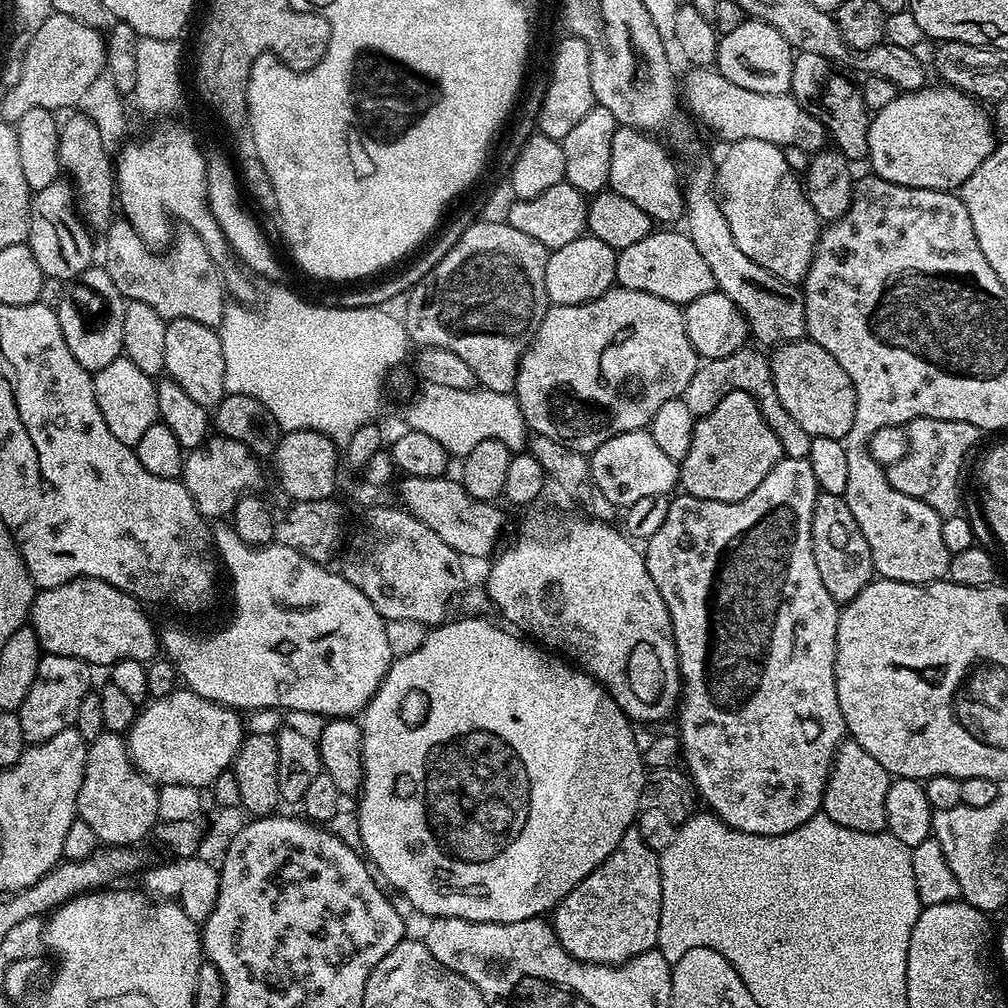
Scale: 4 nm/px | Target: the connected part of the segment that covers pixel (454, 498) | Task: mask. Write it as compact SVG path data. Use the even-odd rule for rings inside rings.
M405 475L400 484L402 508L420 519L430 530L438 534L447 546L450 546L461 557L488 556L497 551L501 543L500 531L504 528L504 512L495 508L495 503L486 500L475 500L468 493L459 479L447 480L447 475L438 477L414 477ZM497 543L497 544L496 544ZM493 551L493 552L492 552ZM492 552L492 553L491 553Z

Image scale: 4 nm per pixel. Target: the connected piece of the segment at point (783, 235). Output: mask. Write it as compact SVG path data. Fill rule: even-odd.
M737 140L729 148L716 168L716 191L738 250L779 280L799 285L822 231L822 222L806 198L801 177L790 170L779 144Z

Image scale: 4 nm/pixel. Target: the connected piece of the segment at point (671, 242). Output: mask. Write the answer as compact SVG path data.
M654 230L642 242L633 242L631 246L619 249L616 253L616 284L630 290L642 290L646 294L654 294L657 298L666 298L666 302L674 302L681 306L694 302L694 298L702 298L702 294L717 291L714 274L710 274L710 266L698 254L694 242L683 231Z

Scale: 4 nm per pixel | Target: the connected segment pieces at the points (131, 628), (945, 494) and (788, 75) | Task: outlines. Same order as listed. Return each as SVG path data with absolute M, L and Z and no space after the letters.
M85 576L62 586L41 588L28 611L30 627L49 656L78 658L89 666L111 666L119 660L149 661L158 652L158 628L144 613L145 605L130 593Z
M923 416L909 422L906 431L906 454L886 468L890 486L894 486L894 490L902 490L902 494L910 494L910 498L918 498L918 502L926 502L926 506L930 506L930 510L937 512L941 518L957 515L961 511L960 471L964 468L968 451L975 446L976 439L982 436L981 429L965 420Z
M745 18L735 29L720 36L720 45L714 65L734 86L742 86L742 90L754 90L754 94L789 95L793 91L792 61L794 49L778 34L774 26L761 20Z

